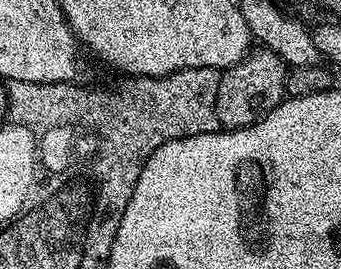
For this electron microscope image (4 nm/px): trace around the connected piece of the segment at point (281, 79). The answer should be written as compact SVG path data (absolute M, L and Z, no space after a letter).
M255 47L236 65L222 70L217 87L217 119L224 130L245 129L273 111L287 97L289 66L276 53Z

